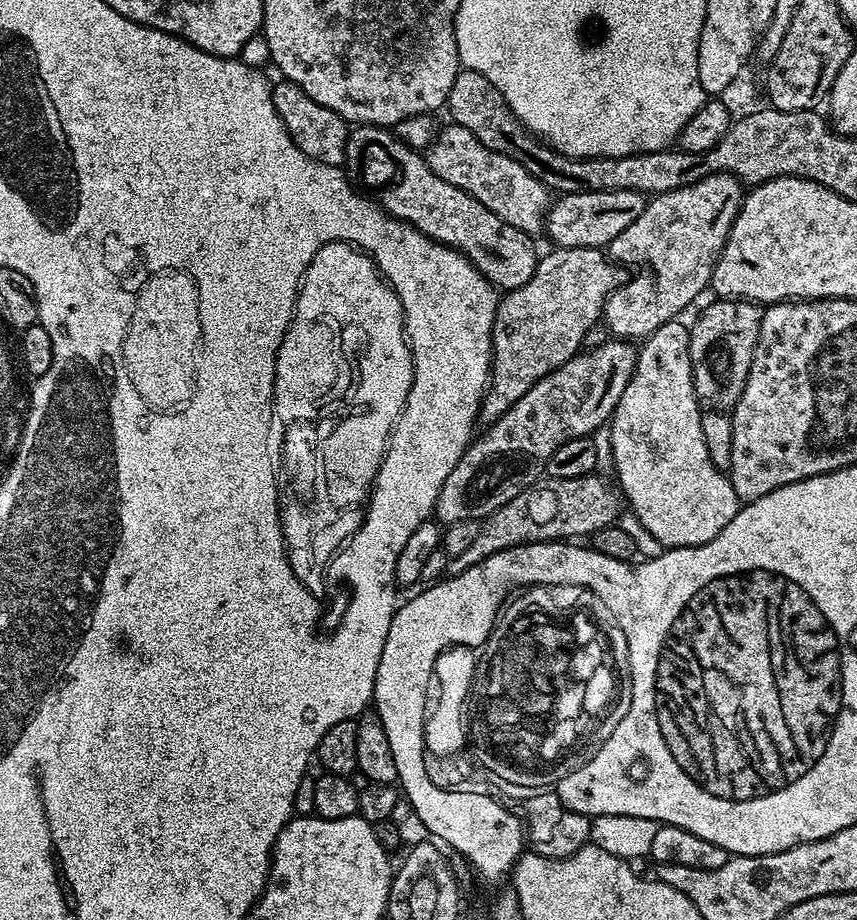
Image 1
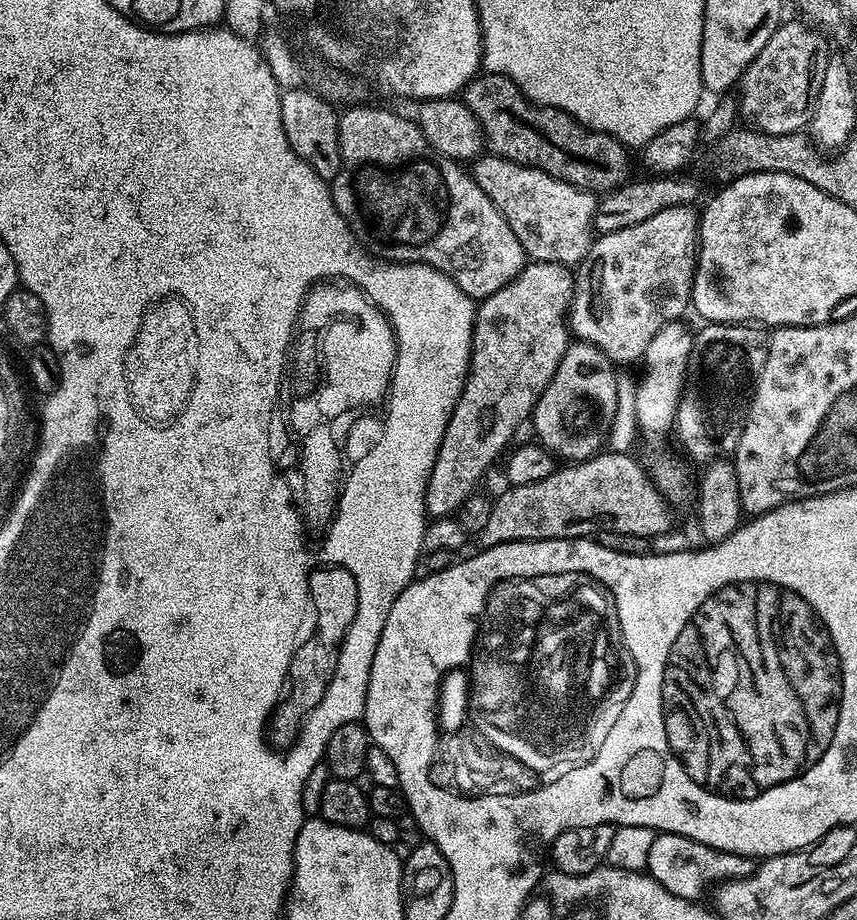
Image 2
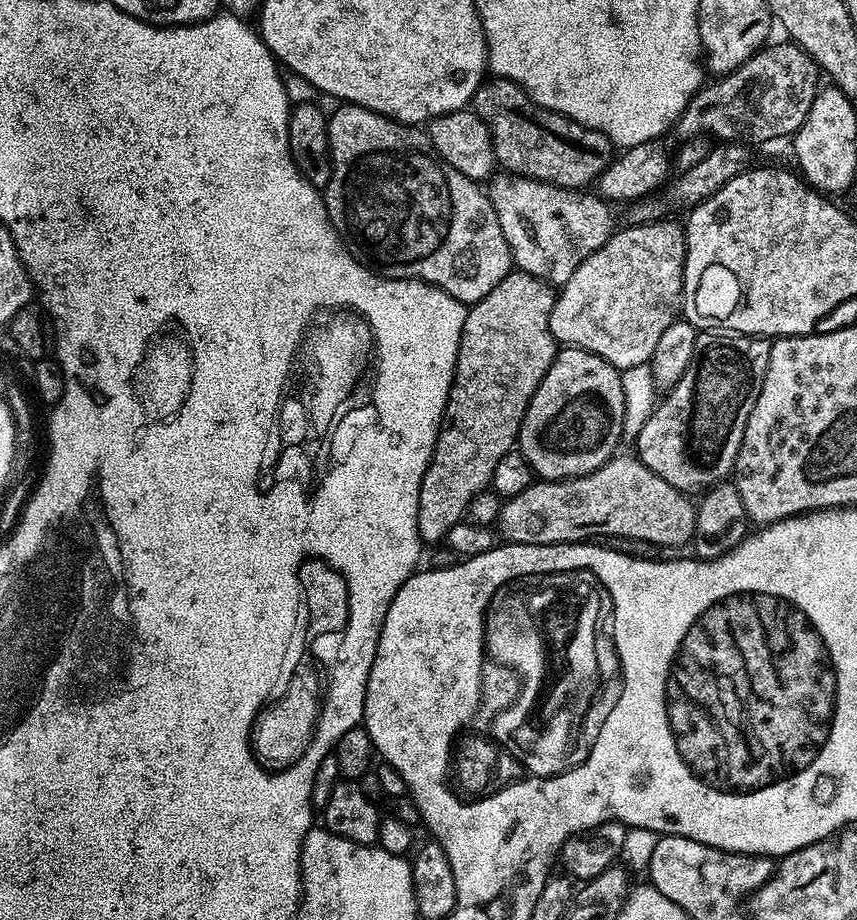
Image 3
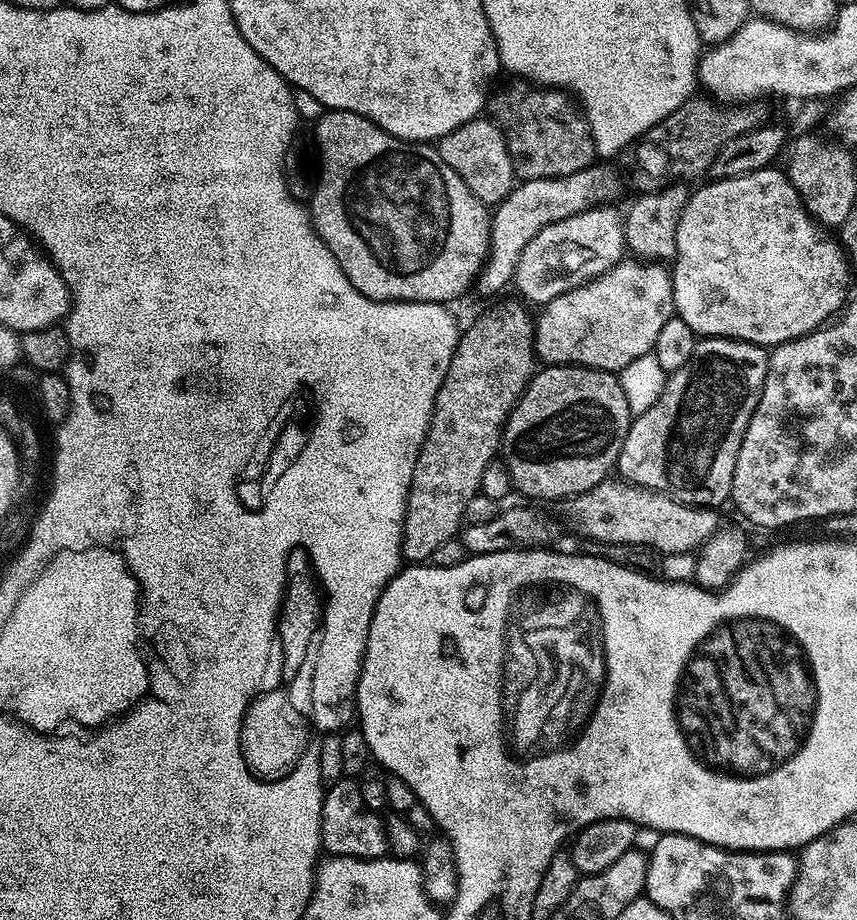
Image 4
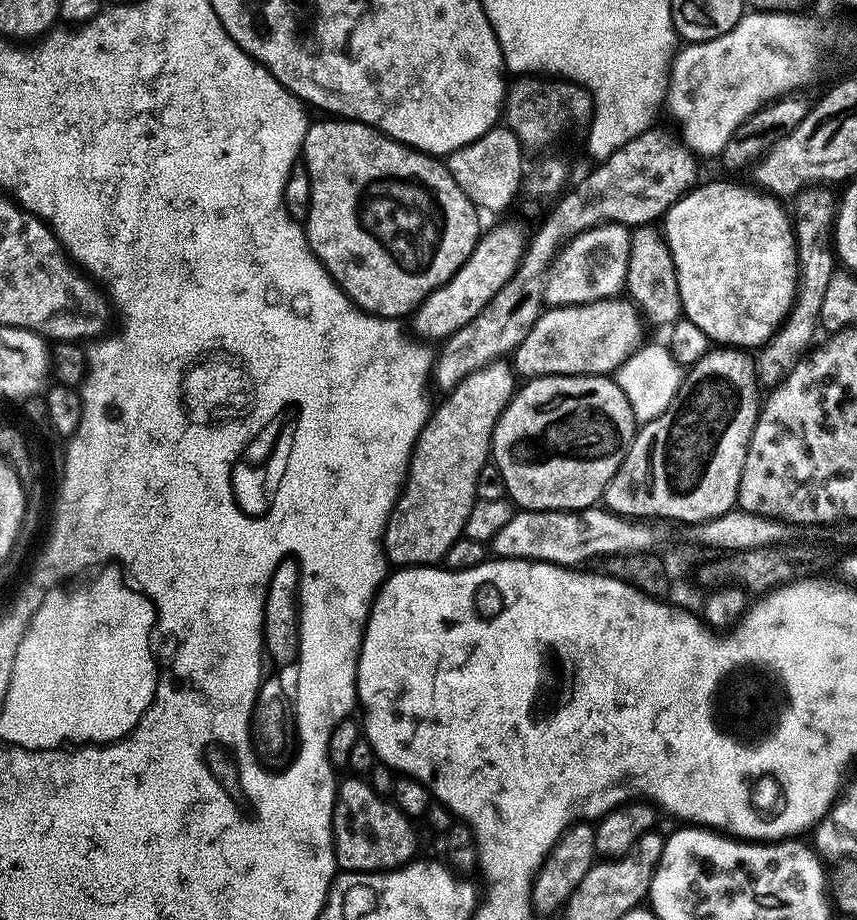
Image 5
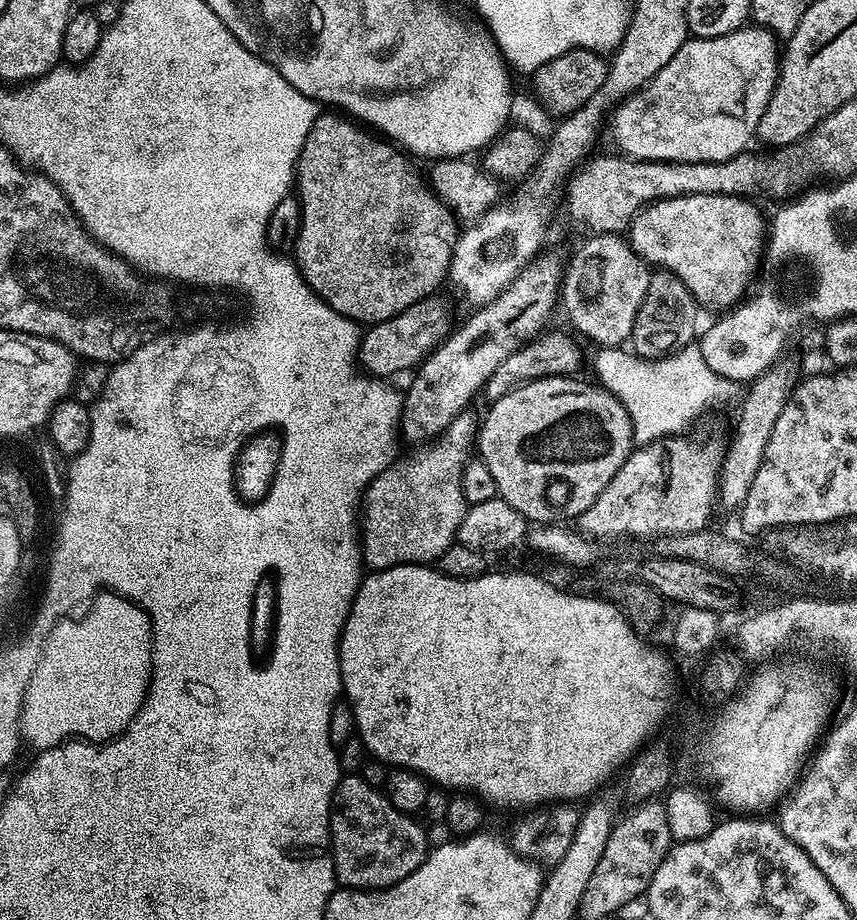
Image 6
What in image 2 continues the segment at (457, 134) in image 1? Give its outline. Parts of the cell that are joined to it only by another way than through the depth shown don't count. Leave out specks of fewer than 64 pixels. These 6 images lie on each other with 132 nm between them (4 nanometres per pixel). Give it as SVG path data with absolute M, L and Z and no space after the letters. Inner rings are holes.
M481 154L475 158L471 167L473 168L470 168L470 174L474 182L478 182L478 186L488 195L490 202L494 202L496 209L506 218L518 242L522 242L522 250L529 261L541 260L576 266L588 255L594 239L594 221L598 203L593 193L582 190L578 186L570 186L542 170L515 164L501 156Z

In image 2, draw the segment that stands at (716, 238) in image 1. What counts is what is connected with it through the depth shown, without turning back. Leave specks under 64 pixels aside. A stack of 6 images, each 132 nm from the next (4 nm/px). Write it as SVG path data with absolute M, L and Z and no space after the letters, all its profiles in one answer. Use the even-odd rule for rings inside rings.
M692 204L670 206L669 209L659 210L652 218L646 218L644 222L638 222L637 225L628 226L626 229L614 230L612 233L600 234L592 241L592 249L584 257L579 265L578 271L574 276L574 287L572 290L572 306L570 309L570 328L573 333L576 332L581 341L585 344L592 344L598 350L602 350L617 365L632 366L635 362L643 361L646 346L650 346L650 338L662 330L662 326L679 321L684 311L689 311L690 301L692 299L692 280L696 277L696 258L698 255L698 245L700 243L700 216L697 209Z

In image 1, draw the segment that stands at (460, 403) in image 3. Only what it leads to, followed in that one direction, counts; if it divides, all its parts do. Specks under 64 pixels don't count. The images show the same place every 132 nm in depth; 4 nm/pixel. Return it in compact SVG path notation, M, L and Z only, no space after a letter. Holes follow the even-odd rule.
M553 247L551 251L537 259L530 282L511 289L505 295L508 297L497 303L492 327L492 370L478 417L481 425L492 424L507 414L530 386L581 351L586 330L601 323L609 296L625 283L625 269L599 248Z

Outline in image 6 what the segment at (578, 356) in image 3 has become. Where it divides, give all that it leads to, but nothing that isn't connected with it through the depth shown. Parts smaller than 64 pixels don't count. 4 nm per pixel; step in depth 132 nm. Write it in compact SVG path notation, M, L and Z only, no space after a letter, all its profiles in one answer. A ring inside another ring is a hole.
M549 374L540 380L529 380L511 390L505 391L497 400L491 401L488 413L484 416L484 424L478 428L478 452L484 459L484 464L488 467L488 472L492 475L492 480L496 483L499 499L510 502L514 510L518 510L529 522L564 522L572 516L578 518L584 511L598 499L604 487L614 478L614 474L624 465L628 455L634 451L634 433L632 431L632 420L628 417L628 412L617 396L613 396L607 388L599 383L587 384L584 380L571 380L573 377L568 374Z

